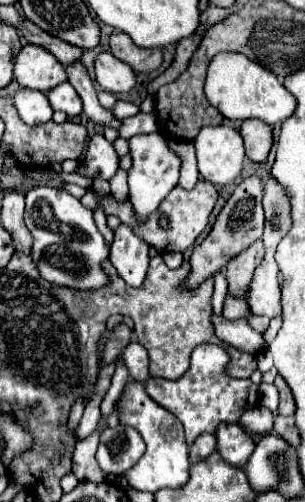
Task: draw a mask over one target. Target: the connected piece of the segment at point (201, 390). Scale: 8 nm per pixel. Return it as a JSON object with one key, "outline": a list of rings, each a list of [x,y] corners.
{"outline":[[[205,343],[193,349],[191,353],[191,367],[181,379],[167,381],[151,377],[145,383],[147,393],[167,411],[171,411],[185,427],[187,443],[191,445],[201,433],[215,433],[219,423],[237,423],[237,419],[247,411],[253,409],[259,401],[257,385],[251,379],[231,379],[223,375],[229,355],[225,349]]]}

